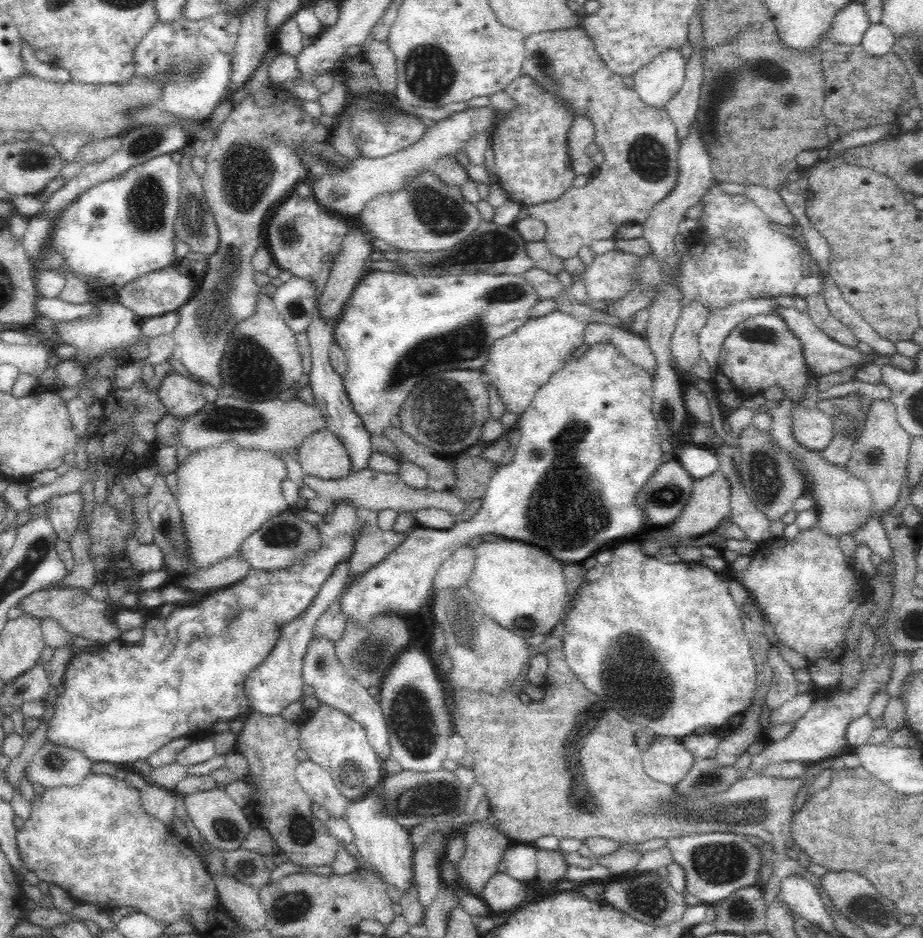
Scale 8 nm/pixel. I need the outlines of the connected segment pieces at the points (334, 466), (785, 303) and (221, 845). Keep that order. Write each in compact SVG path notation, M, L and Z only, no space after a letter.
M328 427L309 434L296 458L305 474L324 480L342 478L351 472L347 448Z
M784 296L776 298L756 298L736 301L727 304L709 314L706 324L697 334L702 356L715 370L719 364L721 346L730 331L747 318L757 314L773 313L776 307L794 307L794 298L797 296Z
M224 789L194 792L183 796L186 812L198 828L204 842L223 851L236 850L244 844L251 827L244 810Z

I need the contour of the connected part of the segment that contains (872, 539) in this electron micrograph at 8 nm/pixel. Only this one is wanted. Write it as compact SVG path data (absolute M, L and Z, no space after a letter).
M878 517L866 520L851 535L858 544L865 544L872 553L879 555L882 562L893 560L893 548L890 546L890 540L883 528L883 523Z

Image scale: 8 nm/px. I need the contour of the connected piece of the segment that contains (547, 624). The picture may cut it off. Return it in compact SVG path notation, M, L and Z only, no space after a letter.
M502 538L498 542L484 541L475 550L477 558L467 585L484 612L498 625L524 638L550 634L563 619L565 607L571 600L565 587L563 562L540 547Z

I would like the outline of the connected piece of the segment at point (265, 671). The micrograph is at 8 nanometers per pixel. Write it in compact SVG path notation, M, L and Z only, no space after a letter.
M350 559L339 563L334 575L326 578L326 582L320 586L314 602L308 606L306 612L298 618L294 618L281 631L280 641L274 646L274 650L266 656L266 660L256 667L245 680L246 701L250 703L251 710L261 712L265 715L278 715L294 701L300 701L302 695L302 662L304 662L304 652L306 646L313 638L314 628L318 618L331 605L331 602L339 596L343 589L343 584L350 574Z

